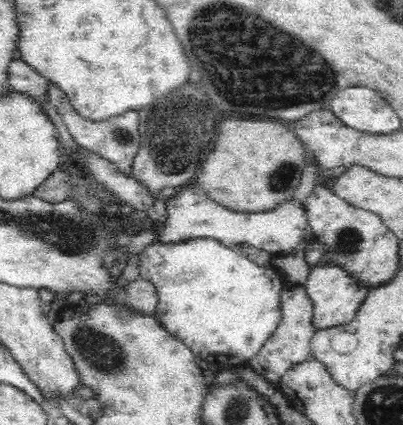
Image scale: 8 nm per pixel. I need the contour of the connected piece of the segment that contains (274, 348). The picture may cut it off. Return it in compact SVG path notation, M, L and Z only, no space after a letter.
M286 283L287 288L282 292L282 319L275 332L265 342L263 348L256 354L247 366L272 384L277 384L282 376L297 363L313 358L311 341L313 335L319 330L313 322L314 306L312 298L308 295L304 285Z

